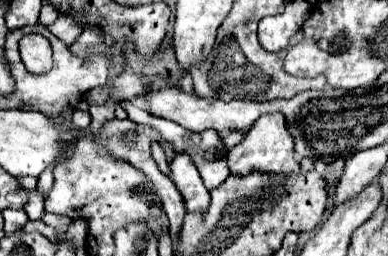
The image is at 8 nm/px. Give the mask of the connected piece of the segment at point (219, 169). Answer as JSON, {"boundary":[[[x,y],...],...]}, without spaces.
{"boundary":[[[125,103],[125,105],[121,105],[121,107],[129,113],[129,117],[131,117],[133,121],[137,121],[137,123],[149,127],[149,129],[155,129],[155,131],[161,135],[161,139],[165,139],[167,143],[171,143],[171,147],[175,149],[175,153],[187,153],[187,155],[191,157],[191,161],[197,165],[197,171],[201,173],[201,179],[203,179],[203,183],[205,183],[207,189],[219,187],[219,185],[229,177],[229,173],[231,173],[229,167],[227,167],[227,151],[229,151],[229,149],[225,147],[225,143],[223,143],[223,139],[219,137],[217,131],[207,129],[207,131],[203,131],[203,133],[191,133],[191,131],[179,127],[177,123],[167,121],[167,119],[159,119],[159,117],[153,117],[153,115],[149,115],[147,111],[143,111],[143,109],[139,109],[139,107],[131,105],[131,103]]]}

